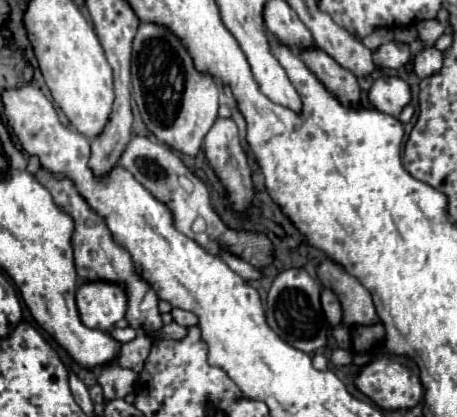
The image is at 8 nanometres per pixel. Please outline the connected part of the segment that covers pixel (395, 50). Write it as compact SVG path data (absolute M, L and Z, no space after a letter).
M397 41L385 43L373 53L375 65L379 65L383 69L399 69L409 61L409 57L411 57L409 45L407 43L397 43Z

